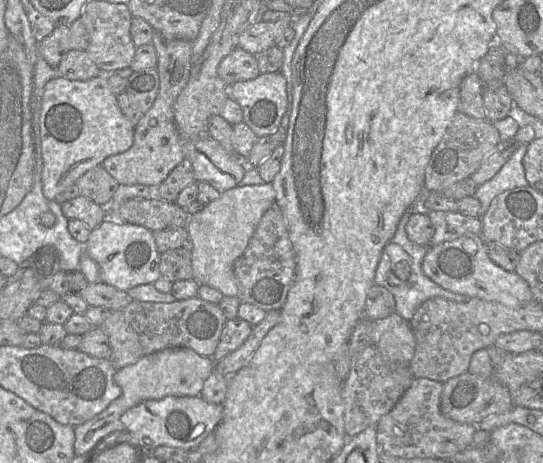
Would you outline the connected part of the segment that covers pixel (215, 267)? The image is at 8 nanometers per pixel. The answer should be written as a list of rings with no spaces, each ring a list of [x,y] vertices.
[[[272,183],[237,185],[189,217],[186,228],[189,239],[193,242],[191,252],[193,279],[200,286],[215,288],[224,296],[238,296],[234,264],[247,248],[263,215],[275,201],[276,192]]]

